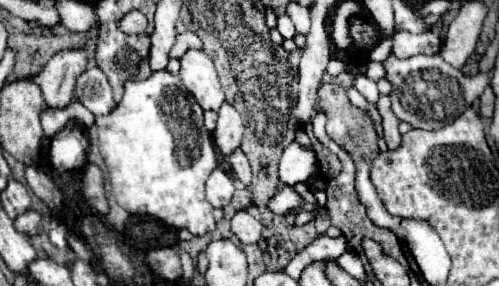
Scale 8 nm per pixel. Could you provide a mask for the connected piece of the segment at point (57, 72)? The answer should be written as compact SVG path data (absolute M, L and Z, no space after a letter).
M85 47L59 51L37 75L31 77L31 81L39 85L49 107L67 107L75 93L75 81L87 69L87 63L89 55Z

